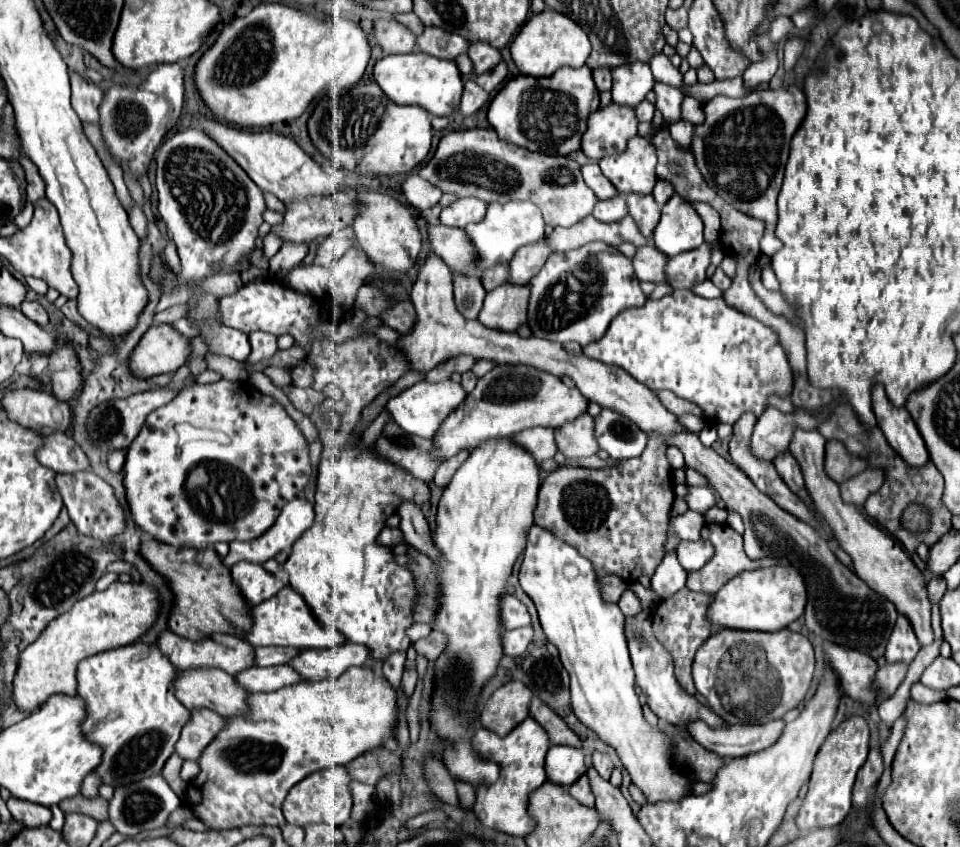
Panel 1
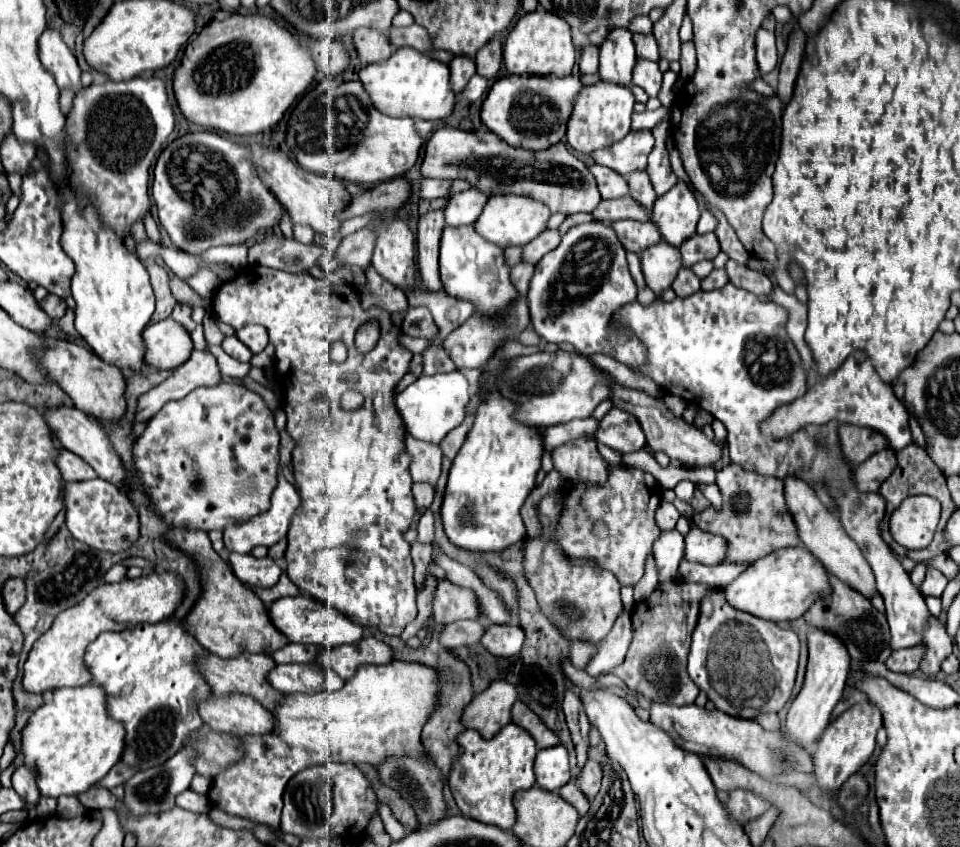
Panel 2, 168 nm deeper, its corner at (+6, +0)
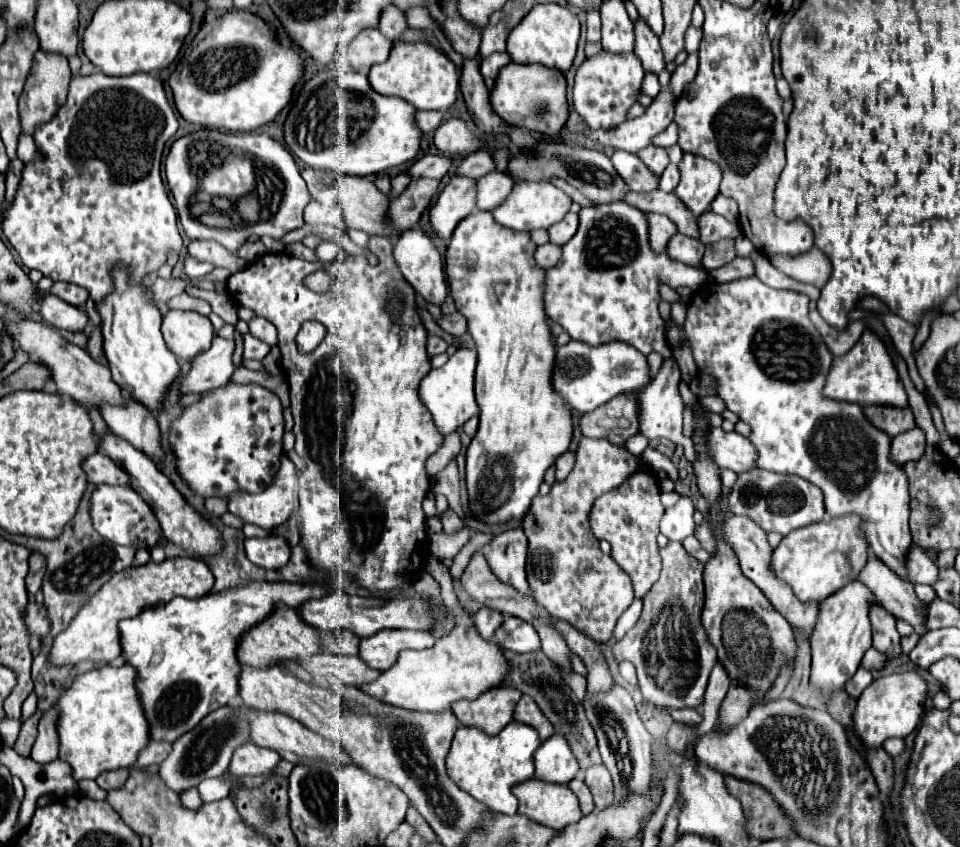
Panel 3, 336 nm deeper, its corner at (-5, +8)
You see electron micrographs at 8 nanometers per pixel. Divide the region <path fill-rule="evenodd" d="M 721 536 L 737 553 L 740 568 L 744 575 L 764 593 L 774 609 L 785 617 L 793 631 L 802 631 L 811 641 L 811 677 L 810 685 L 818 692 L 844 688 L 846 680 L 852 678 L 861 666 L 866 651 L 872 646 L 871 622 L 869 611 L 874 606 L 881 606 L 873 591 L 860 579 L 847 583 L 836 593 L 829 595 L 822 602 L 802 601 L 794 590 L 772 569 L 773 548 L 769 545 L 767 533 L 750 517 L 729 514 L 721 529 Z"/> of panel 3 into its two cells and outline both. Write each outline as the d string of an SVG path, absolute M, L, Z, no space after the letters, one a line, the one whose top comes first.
M730 513L721 529L721 536L725 538L727 543L733 547L734 552L737 553L740 568L744 575L764 593L767 601L770 601L774 609L785 617L793 631L802 631L811 640L818 622L821 602L798 599L790 585L781 577L777 577L777 574L772 569L773 548L769 545L765 529L762 529L761 525L758 525L750 517Z
M858 578L822 600L818 622L810 640L812 689L818 687L817 691L820 692L844 688L846 680L852 678L859 669L863 656L872 646L869 611L874 606L881 606L881 603Z

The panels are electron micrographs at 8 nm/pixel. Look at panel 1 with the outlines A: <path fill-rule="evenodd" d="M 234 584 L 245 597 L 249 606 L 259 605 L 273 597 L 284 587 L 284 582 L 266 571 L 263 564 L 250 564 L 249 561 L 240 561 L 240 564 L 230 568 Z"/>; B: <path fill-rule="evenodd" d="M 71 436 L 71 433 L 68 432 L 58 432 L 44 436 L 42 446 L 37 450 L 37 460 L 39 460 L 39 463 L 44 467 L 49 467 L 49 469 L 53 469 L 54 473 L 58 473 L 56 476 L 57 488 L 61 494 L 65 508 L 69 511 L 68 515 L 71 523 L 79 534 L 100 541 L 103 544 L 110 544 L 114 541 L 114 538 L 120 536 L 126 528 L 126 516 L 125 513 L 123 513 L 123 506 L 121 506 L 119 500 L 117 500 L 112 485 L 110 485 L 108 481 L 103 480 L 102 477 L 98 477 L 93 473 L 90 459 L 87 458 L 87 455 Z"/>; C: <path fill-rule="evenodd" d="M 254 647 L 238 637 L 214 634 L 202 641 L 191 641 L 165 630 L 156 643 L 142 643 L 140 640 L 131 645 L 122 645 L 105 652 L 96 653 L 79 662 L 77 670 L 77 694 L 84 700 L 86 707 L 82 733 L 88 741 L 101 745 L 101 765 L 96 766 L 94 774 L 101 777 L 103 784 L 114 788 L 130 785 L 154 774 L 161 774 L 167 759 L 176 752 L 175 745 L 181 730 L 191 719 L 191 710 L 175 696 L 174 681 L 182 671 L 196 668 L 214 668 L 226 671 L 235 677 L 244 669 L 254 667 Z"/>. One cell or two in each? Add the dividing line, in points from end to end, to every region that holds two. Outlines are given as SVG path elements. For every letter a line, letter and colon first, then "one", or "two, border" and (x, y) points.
A: one
B: two, border (90, 470), (71, 473), (60, 472), (58, 474)
C: two, border (156, 643), (157, 647), (181, 672)

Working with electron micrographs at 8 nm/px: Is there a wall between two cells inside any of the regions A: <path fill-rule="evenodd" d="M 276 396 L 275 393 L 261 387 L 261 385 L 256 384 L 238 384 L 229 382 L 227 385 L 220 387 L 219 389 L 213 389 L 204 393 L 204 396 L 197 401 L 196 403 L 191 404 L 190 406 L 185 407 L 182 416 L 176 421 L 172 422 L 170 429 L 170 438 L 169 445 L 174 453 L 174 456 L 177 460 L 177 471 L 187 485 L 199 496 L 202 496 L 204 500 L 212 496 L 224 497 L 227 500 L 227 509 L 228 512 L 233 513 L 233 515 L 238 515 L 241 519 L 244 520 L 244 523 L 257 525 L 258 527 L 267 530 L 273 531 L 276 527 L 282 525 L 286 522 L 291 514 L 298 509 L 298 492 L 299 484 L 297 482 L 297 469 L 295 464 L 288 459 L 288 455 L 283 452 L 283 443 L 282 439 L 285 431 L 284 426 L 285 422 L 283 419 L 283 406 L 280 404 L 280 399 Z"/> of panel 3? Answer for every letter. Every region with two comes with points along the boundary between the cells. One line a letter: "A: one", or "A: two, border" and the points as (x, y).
A: two, border (282, 451), (279, 456), (277, 469), (268, 485), (258, 492), (236, 489), (226, 499)

